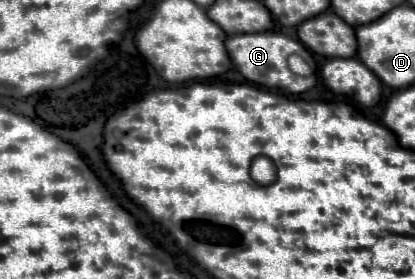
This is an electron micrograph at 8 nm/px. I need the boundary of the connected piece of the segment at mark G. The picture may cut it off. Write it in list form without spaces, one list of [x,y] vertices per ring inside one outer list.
[[[260,32],[260,34],[236,34],[236,36],[230,36],[226,40],[226,48],[230,52],[230,58],[234,62],[234,66],[240,70],[240,74],[258,84],[258,86],[264,86],[264,88],[278,88],[278,90],[286,90],[286,92],[292,92],[292,94],[302,94],[306,90],[310,90],[318,78],[316,76],[296,76],[290,72],[288,68],[288,56],[290,54],[300,54],[302,58],[306,58],[306,62],[316,68],[314,64],[314,58],[310,54],[310,50],[300,42],[300,40],[292,40],[290,36],[286,34],[280,34],[280,32]]]

